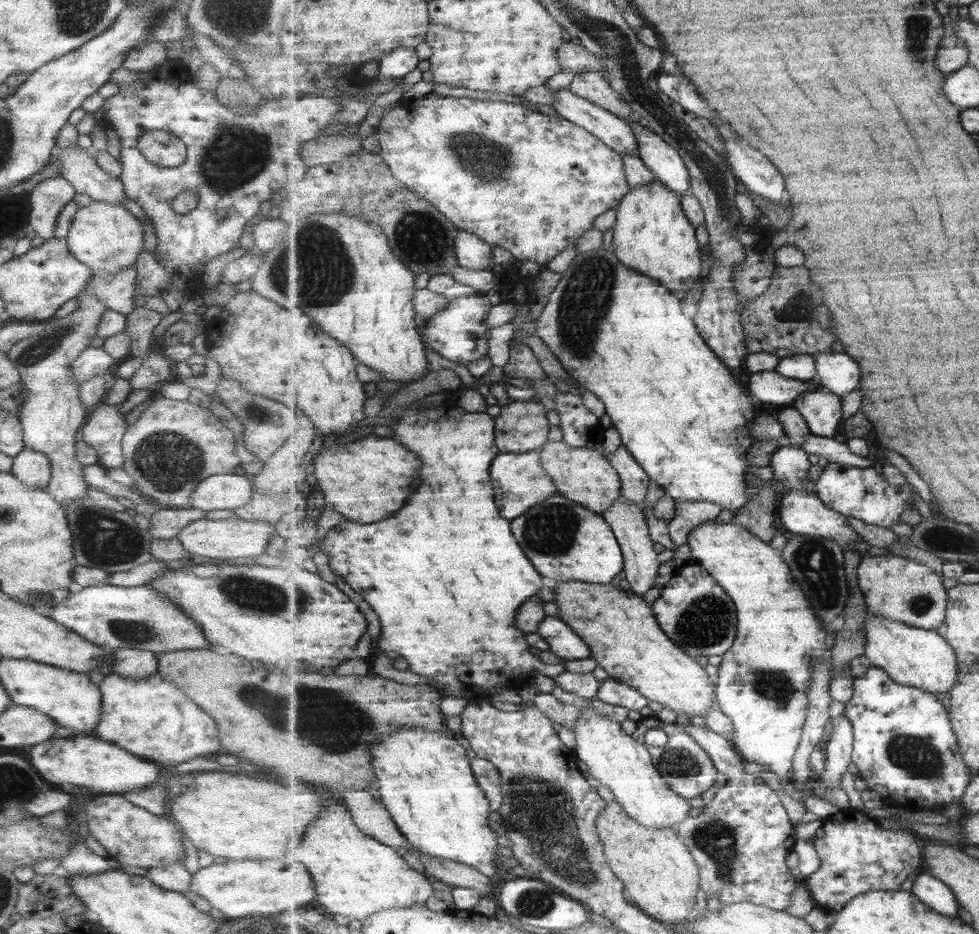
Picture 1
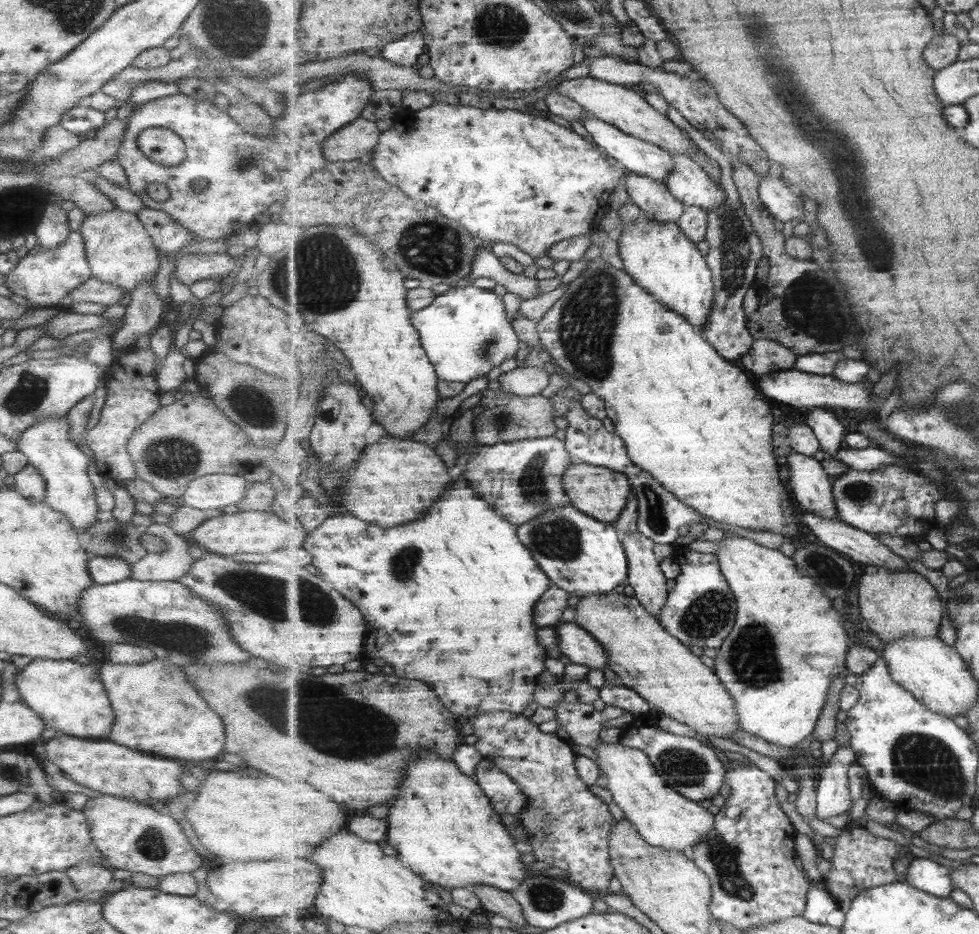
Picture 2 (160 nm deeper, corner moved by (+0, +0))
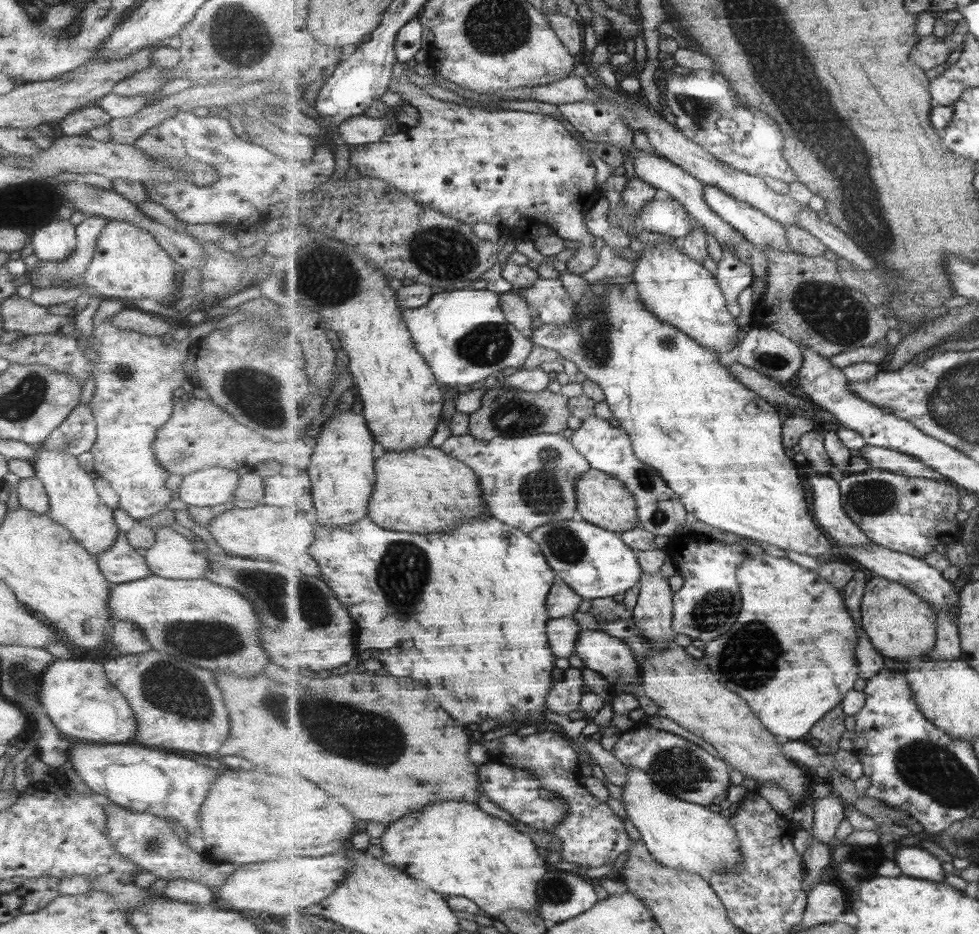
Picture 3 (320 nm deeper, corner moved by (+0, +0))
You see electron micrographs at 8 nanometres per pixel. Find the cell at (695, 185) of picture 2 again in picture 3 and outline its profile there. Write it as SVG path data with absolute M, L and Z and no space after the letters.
M705 184L706 201L712 209L759 249L772 246L777 250L792 250L785 225L753 208L748 202L737 200L716 186Z

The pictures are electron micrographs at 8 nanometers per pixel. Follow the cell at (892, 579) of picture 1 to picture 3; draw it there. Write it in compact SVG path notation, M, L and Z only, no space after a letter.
M874 575L862 600L862 623L871 643L890 662L928 654L936 645L938 613L927 601L895 581Z

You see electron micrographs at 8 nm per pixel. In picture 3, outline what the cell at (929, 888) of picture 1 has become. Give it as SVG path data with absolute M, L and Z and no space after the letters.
M913 840L897 849L895 863L900 867L903 874L907 876L917 876L923 880L945 880L945 864L925 850Z

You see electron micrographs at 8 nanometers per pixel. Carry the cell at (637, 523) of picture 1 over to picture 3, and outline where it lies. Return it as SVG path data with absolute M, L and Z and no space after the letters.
M643 572L639 581L638 602L633 608L633 616L639 633L651 643L651 647L661 649L675 644L673 630L674 594L667 578Z

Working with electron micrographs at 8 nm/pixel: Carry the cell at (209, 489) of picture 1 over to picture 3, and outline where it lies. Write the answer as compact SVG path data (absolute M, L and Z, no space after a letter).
M207 467L181 479L174 496L187 507L212 507L231 499L238 476L235 471Z

